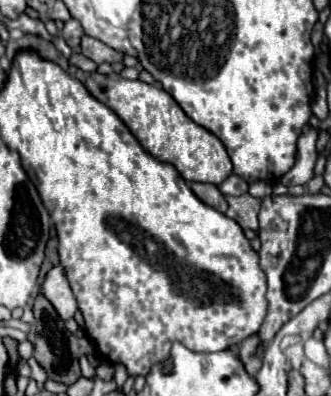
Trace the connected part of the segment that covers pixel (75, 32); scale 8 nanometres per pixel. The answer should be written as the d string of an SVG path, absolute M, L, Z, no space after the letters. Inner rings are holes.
M69 19L63 25L61 35L63 35L63 39L67 41L69 47L77 47L81 43L81 37L83 37L83 27L81 27L81 23L77 19Z

